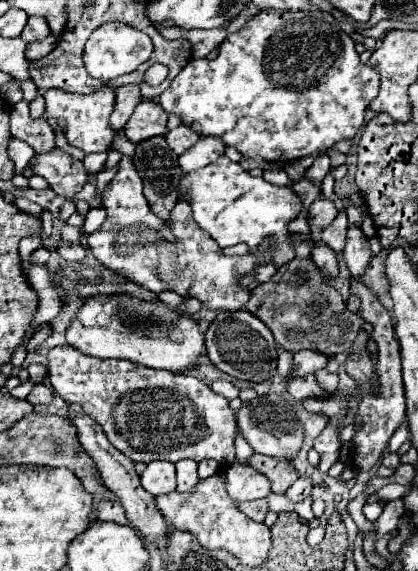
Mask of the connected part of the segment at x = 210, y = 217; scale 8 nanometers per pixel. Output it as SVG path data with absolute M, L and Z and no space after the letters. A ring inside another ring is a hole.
M221 156L217 162L185 174L179 184L179 194L187 194L193 208L193 218L221 248L245 242L249 252L257 258L257 264L273 262L275 266L283 266L295 258L295 248L287 226L299 216L303 204L293 188L275 186L263 178L253 178L239 164L231 162L227 156ZM267 236L269 246L261 248L261 242Z

